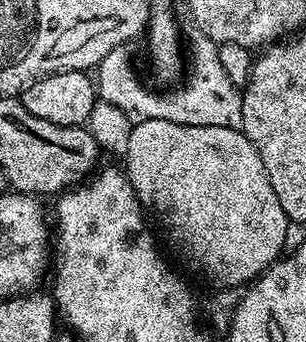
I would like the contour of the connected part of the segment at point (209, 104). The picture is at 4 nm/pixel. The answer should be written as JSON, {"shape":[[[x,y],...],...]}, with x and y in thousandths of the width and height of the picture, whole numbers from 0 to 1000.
{"shape":[[[654,91],[621,94],[618,105],[614,96],[608,105],[608,152],[621,167],[621,184],[585,251],[559,263],[493,269],[444,225],[444,211],[431,202],[431,175],[418,167],[422,143],[395,135],[333,164],[310,202],[307,243],[324,289],[353,295],[399,322],[431,363],[461,363],[480,351],[539,351],[582,357],[595,368],[725,368],[784,380],[794,368],[788,260],[765,240],[752,240],[725,181],[712,173],[719,132],[673,111],[673,99]]]}

